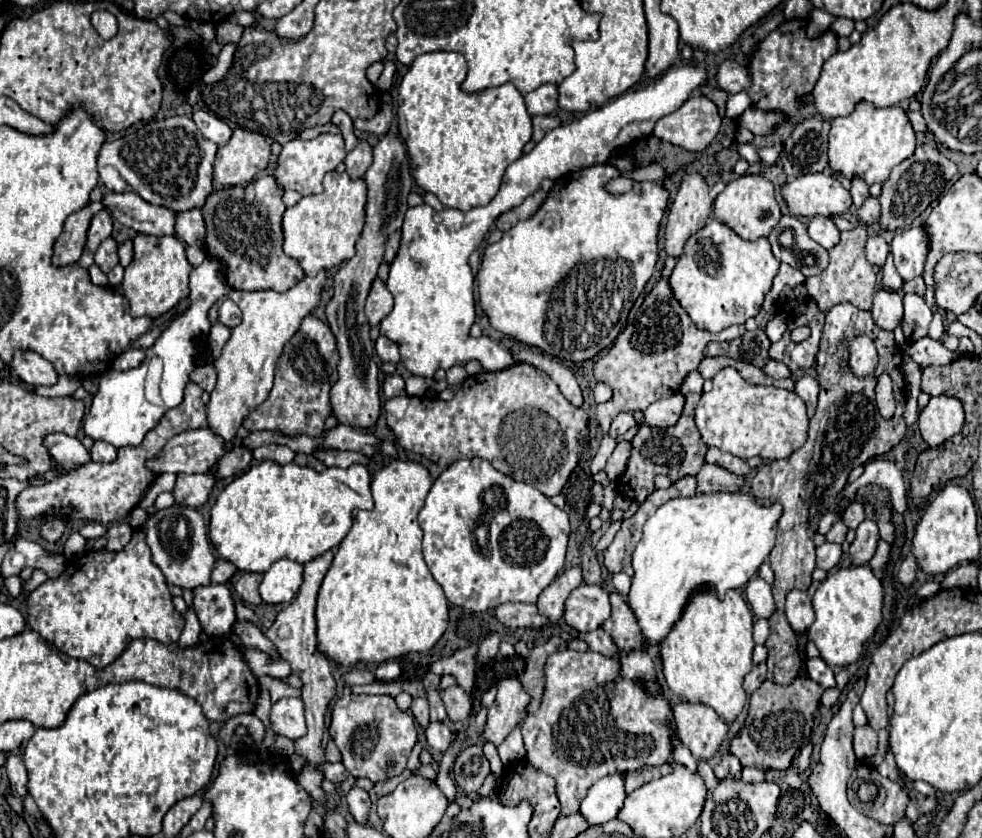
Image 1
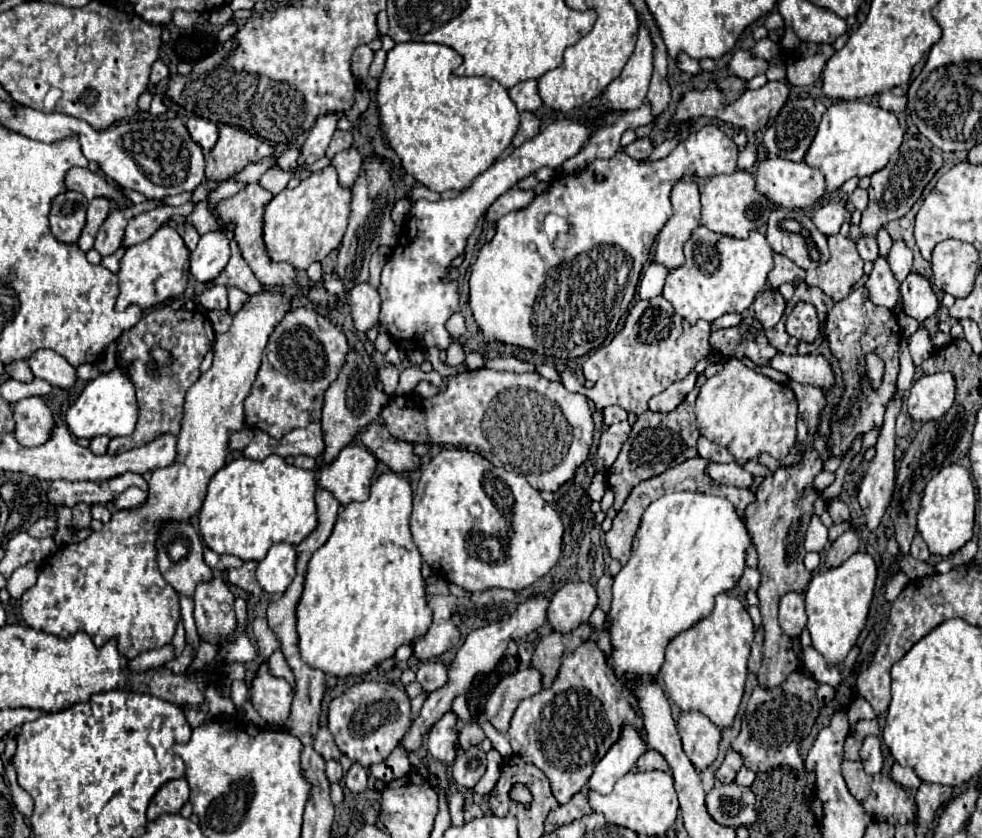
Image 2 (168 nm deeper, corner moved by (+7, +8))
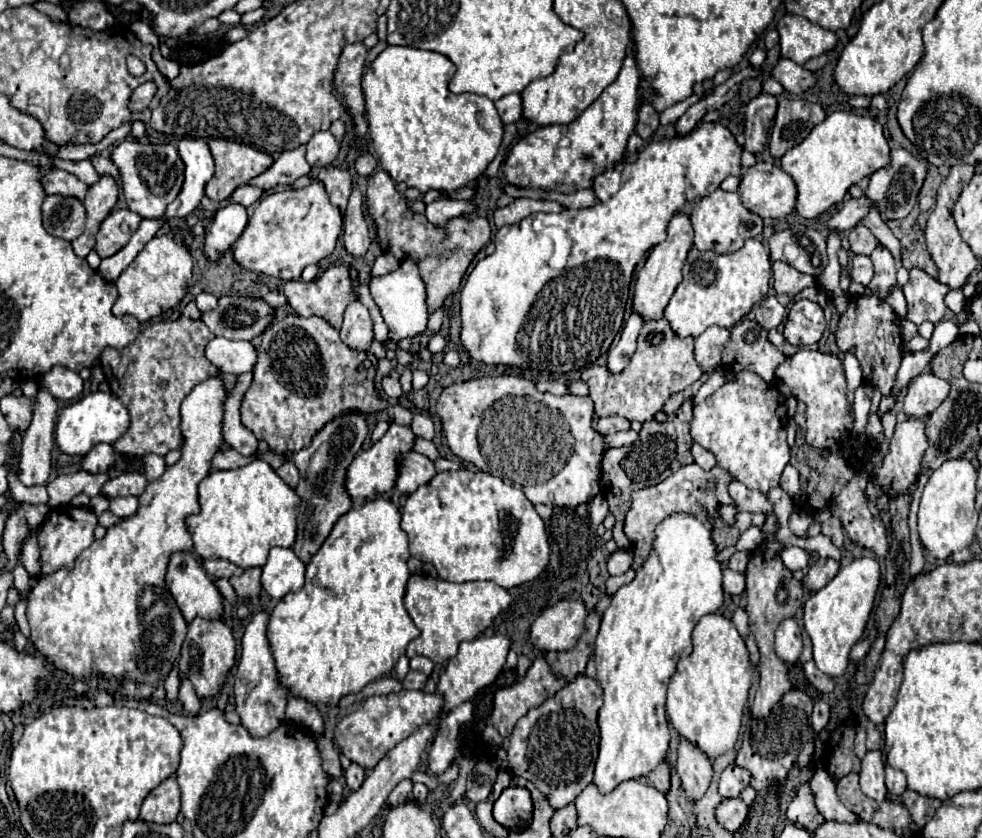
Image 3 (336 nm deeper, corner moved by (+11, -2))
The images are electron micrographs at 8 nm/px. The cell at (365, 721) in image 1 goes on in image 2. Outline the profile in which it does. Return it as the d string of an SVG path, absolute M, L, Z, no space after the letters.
M360 682L348 688L344 694L336 696L328 710L328 728L334 734L334 740L342 754L346 754L352 762L360 762L364 768L370 768L372 764L380 764L390 756L390 752L398 746L402 740L406 728L410 726L410 698L406 692L394 684L388 682Z

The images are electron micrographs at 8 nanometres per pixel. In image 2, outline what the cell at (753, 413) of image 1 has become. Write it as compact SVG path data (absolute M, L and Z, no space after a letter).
M732 358L726 362L724 370L712 378L706 380L706 384L700 388L698 400L696 400L696 426L704 438L710 442L716 442L724 446L736 460L748 462L748 460L758 460L760 454L770 454L772 458L780 460L788 454L788 450L796 444L796 398L790 386L778 384L770 380L768 376L762 376L754 372L752 368L744 366L740 360Z

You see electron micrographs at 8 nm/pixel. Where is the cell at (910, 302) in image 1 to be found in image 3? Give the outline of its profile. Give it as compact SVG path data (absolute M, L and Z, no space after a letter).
M912 268L910 280L906 286L902 286L902 292L908 302L906 320L920 326L922 322L936 324L944 318L944 296L948 288L944 288L944 284L940 284L938 280L930 278L924 270Z

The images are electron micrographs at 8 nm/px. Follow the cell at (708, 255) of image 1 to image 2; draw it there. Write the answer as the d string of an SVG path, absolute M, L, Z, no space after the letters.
M698 226L684 244L684 256L684 266L666 276L662 296L690 324L696 324L698 320L712 322L728 312L744 312L764 288L766 276L774 266L774 252L766 242L766 236L758 230L752 230L746 240L736 240Z

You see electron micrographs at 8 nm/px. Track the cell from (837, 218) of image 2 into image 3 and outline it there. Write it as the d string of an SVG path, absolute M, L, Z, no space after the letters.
M862 196L862 198L858 198L858 200L844 202L844 206L828 218L828 222L826 222L828 230L830 230L830 232L832 232L832 230L836 230L836 232L852 230L852 228L866 216L866 212L868 212L870 206L872 206L872 202L870 202L866 196Z

